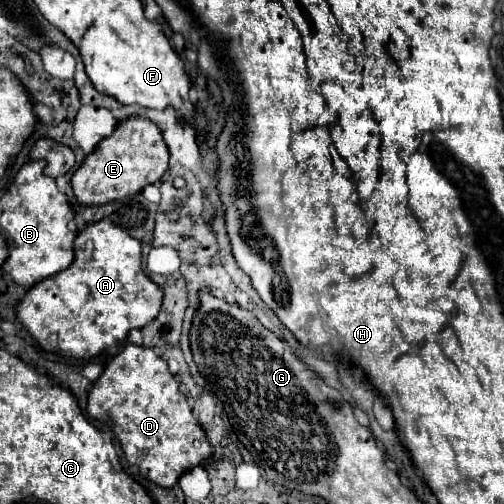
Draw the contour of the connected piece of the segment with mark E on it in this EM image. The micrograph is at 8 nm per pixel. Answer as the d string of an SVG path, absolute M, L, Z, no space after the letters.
M133 116L117 124L115 132L93 150L71 178L73 192L83 206L99 206L141 192L163 178L169 166L169 150L163 134L149 118Z

